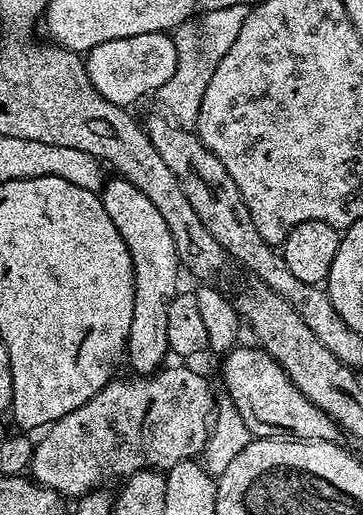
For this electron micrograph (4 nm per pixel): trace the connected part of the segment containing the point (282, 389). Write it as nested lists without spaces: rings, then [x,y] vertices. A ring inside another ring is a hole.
[[[239,345],[225,352],[223,359],[226,359],[222,363],[222,383],[226,386],[225,394],[236,405],[240,417],[244,417],[244,425],[248,425],[251,436],[259,439],[275,437],[318,439],[322,443],[333,443],[339,438],[337,435],[340,435],[340,428],[337,421],[328,417],[328,413],[324,413],[316,405],[312,405],[312,401],[308,401],[308,397],[304,397],[304,393],[300,393],[300,389],[296,389],[296,385],[292,385],[288,373],[284,373],[284,369],[280,369],[280,365],[275,359],[261,347]]]

